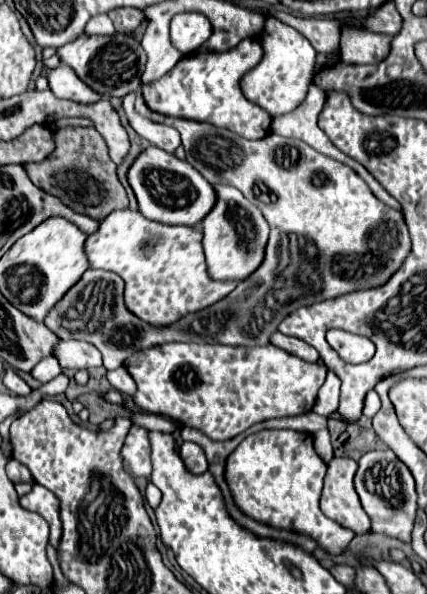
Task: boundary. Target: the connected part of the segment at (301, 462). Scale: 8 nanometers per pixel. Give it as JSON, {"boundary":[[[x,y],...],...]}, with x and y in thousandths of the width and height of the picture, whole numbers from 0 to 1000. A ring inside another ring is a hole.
{"boundary":[[[604,726],[581,732],[529,776],[529,810],[553,850],[576,867],[637,887],[717,897],[763,928],[796,931],[824,911],[829,894],[806,891],[749,860],[745,840],[763,793],[766,781],[740,763],[731,732],[703,726]]]}

